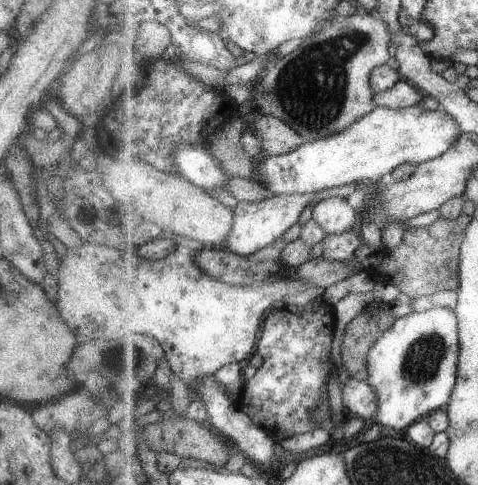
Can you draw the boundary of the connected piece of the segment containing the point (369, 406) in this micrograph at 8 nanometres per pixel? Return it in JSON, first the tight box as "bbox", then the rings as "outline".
{"bbox":[340,378,379,420],"outline":[[[353,378],[346,384],[340,385],[346,410],[368,420],[372,416],[377,416],[379,413],[377,391],[367,381]]]}

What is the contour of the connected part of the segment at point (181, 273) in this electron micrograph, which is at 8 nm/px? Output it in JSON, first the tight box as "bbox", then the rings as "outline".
{"bbox":[54,237,324,384],"outline":[[[178,237],[175,239],[179,242],[178,251],[175,254],[172,254],[169,258],[160,261],[144,259],[135,250],[122,250],[114,248],[113,246],[90,243],[84,240],[81,240],[75,248],[67,248],[67,253],[60,255],[66,256],[62,258],[62,261],[59,261],[58,259],[59,266],[55,275],[56,278],[58,278],[58,290],[56,290],[56,302],[54,304],[60,314],[60,319],[75,335],[78,343],[86,343],[95,339],[118,339],[123,336],[155,337],[165,349],[167,355],[166,368],[174,372],[174,374],[180,379],[184,380],[186,384],[191,384],[194,379],[201,375],[216,375],[216,372],[218,372],[220,368],[225,368],[227,365],[250,362],[250,360],[254,358],[254,350],[256,350],[256,346],[258,346],[258,334],[260,334],[260,328],[263,328],[262,316],[266,316],[268,312],[272,312],[272,308],[276,306],[276,302],[278,302],[278,304],[288,304],[288,302],[290,302],[291,305],[304,307],[305,305],[309,305],[310,303],[321,299],[322,294],[324,294],[323,289],[312,287],[307,283],[299,282],[297,279],[292,280],[290,275],[287,275],[287,278],[279,277],[275,280],[264,281],[258,287],[232,285],[221,282],[220,280],[211,278],[197,266],[197,261],[195,260],[197,253],[206,248],[206,246],[196,240],[191,240],[185,237],[180,238],[180,240],[178,240]]]}

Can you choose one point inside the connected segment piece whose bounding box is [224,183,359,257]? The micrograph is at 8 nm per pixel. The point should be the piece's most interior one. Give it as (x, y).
(259, 224)

